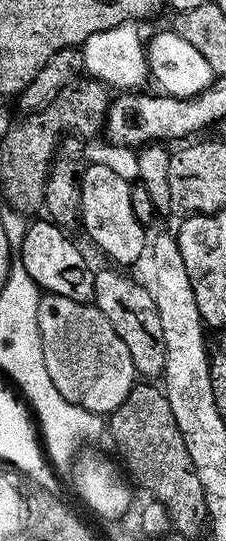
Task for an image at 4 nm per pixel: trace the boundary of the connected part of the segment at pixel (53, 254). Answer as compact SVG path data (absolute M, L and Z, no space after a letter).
M33 219L28 225L22 242L18 245L18 258L26 266L26 274L34 278L36 287L45 293L62 298L74 298L85 302L92 300L96 272L88 265L80 248L71 240L69 233L51 219Z

